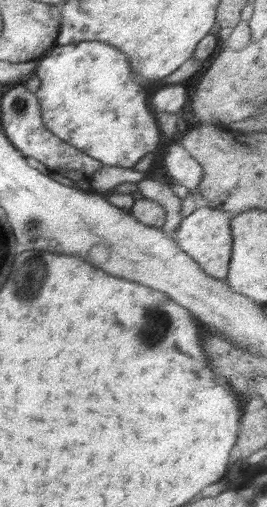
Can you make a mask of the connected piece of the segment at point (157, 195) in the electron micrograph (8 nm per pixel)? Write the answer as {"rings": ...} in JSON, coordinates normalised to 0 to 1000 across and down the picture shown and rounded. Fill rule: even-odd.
{"rings":[[[584,355],[521,363],[513,375],[539,389],[603,400],[622,410],[622,436],[599,450],[618,462],[640,462],[674,444],[682,394],[640,375],[640,365]]]}

